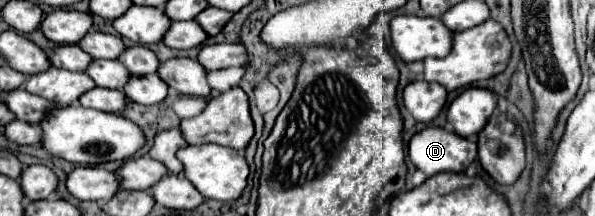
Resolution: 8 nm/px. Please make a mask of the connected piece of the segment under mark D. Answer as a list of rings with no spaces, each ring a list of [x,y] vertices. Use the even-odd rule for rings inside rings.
[[[429,126],[411,138],[409,158],[427,176],[463,172],[477,158],[477,142],[447,128]]]

